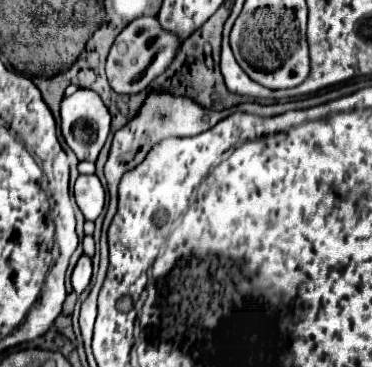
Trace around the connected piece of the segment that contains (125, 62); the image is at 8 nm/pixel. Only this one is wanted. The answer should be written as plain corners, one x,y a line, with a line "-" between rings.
139,17
131,21
115,39
107,57
107,79
115,93
133,95
149,87
149,83
169,69
175,53
179,49
179,39
161,31
155,17

